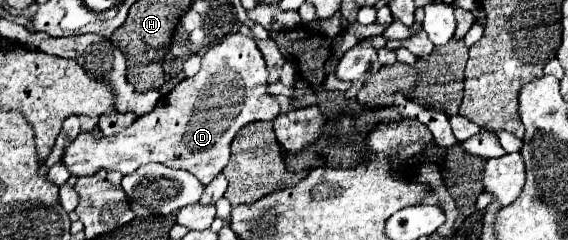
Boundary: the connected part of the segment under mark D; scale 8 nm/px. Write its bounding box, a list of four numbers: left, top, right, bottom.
[64,32,280,186]

